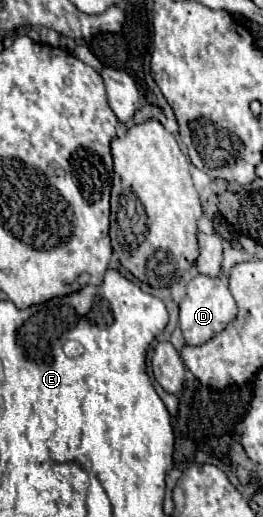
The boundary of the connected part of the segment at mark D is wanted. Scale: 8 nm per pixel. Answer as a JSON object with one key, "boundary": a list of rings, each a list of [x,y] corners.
{"boundary":[[[198,274],[194,280],[188,282],[186,296],[180,306],[180,330],[190,346],[200,346],[220,334],[232,320],[236,318],[236,302],[228,290],[228,286],[220,278],[210,278]]]}

